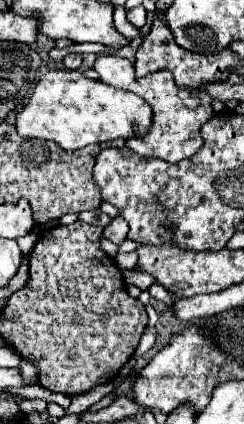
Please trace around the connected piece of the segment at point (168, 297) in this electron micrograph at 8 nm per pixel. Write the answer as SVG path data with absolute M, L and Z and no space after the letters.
M154 283L154 285L150 285L150 289L148 289L148 293L154 297L154 299L160 299L160 301L164 301L164 303L174 303L174 297L172 297L172 293L168 293L162 285L158 285L158 283Z

